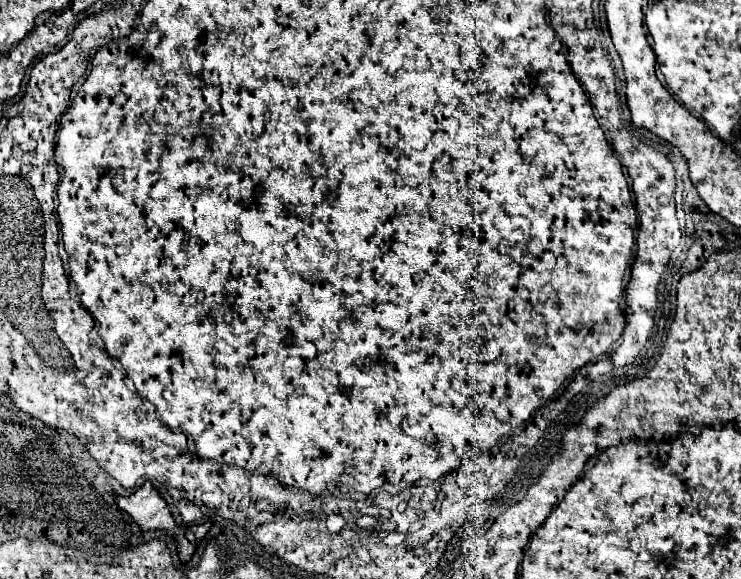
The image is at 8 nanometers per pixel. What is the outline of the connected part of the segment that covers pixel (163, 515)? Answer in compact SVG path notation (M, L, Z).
M145 482L131 496L125 496L125 498L117 496L117 504L143 528L143 532L145 530L165 530L173 534L177 530L177 524L165 500L159 496L159 492L153 488L151 482Z

